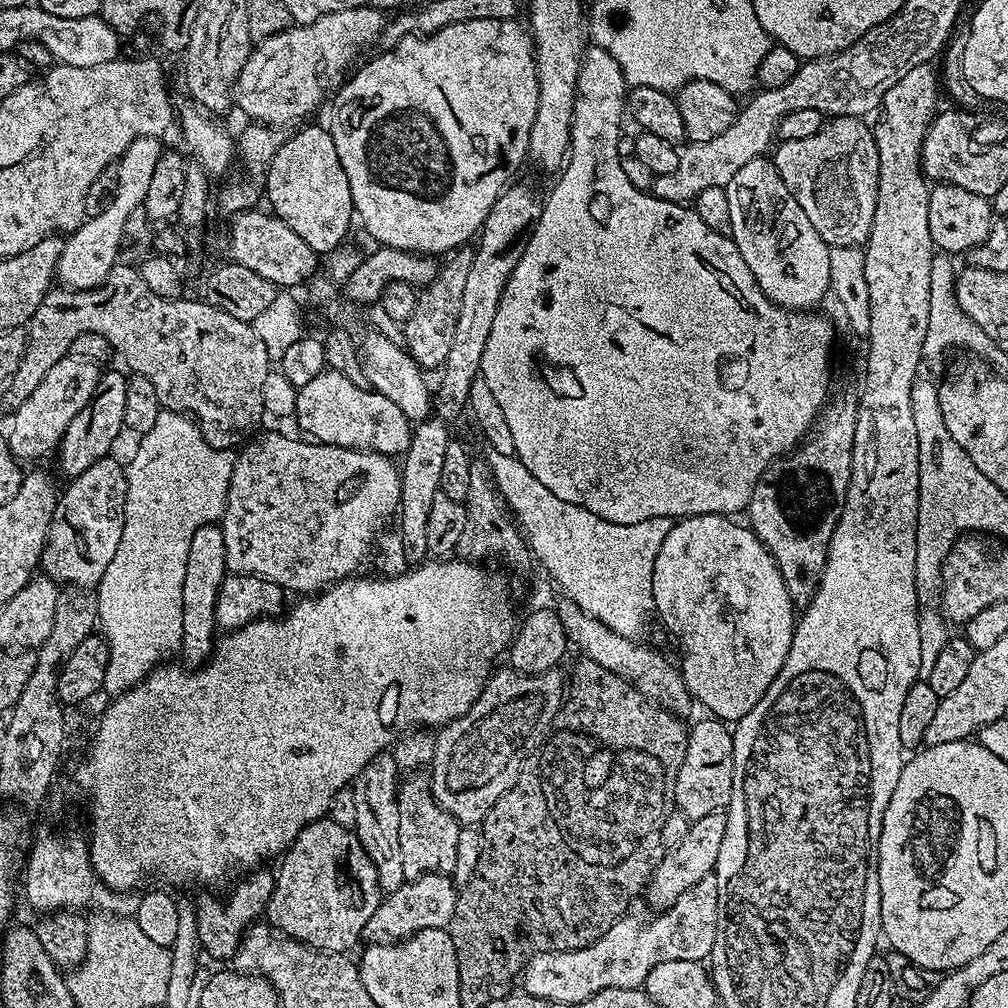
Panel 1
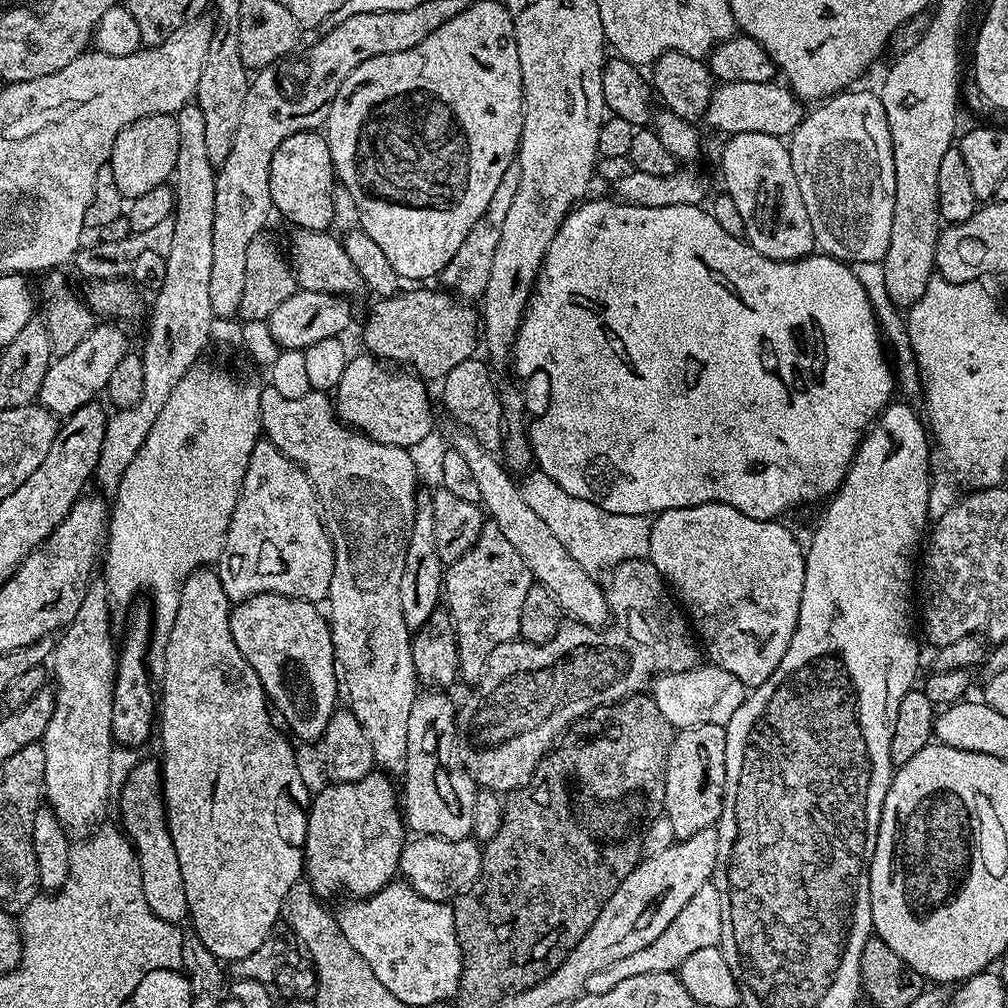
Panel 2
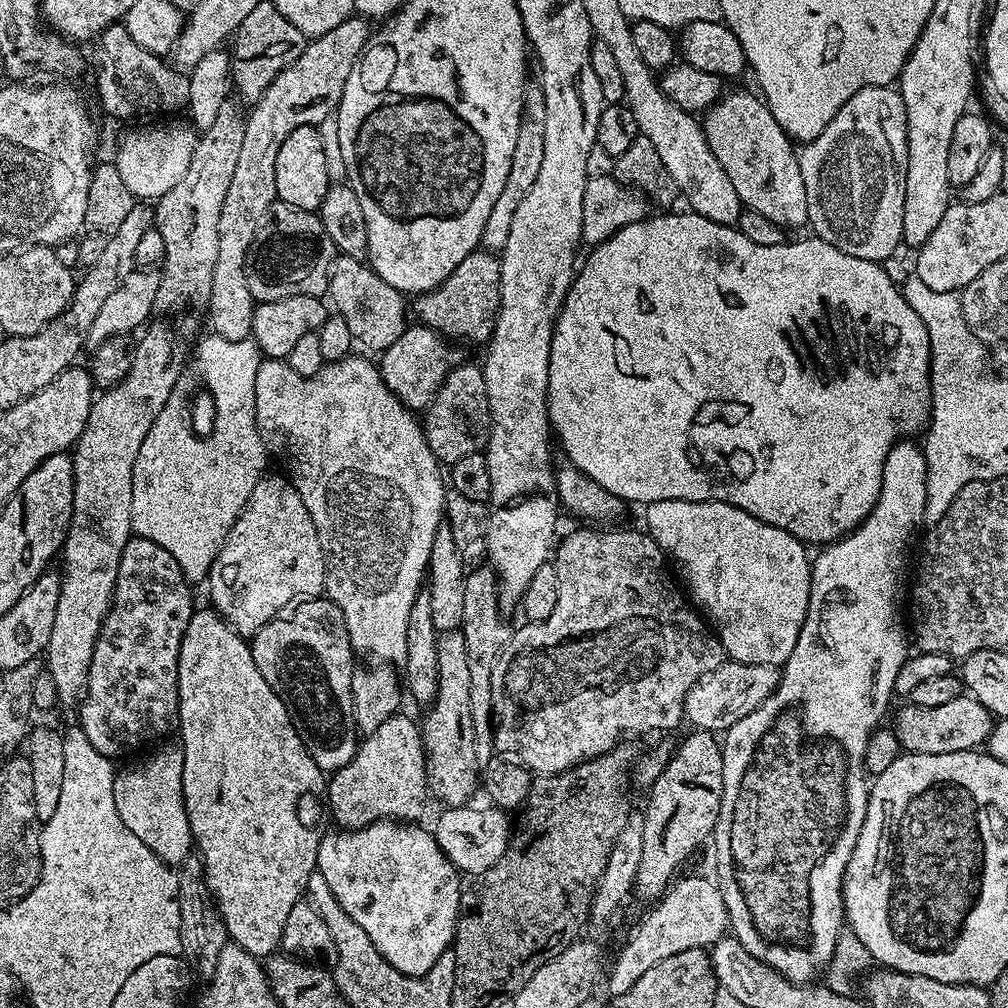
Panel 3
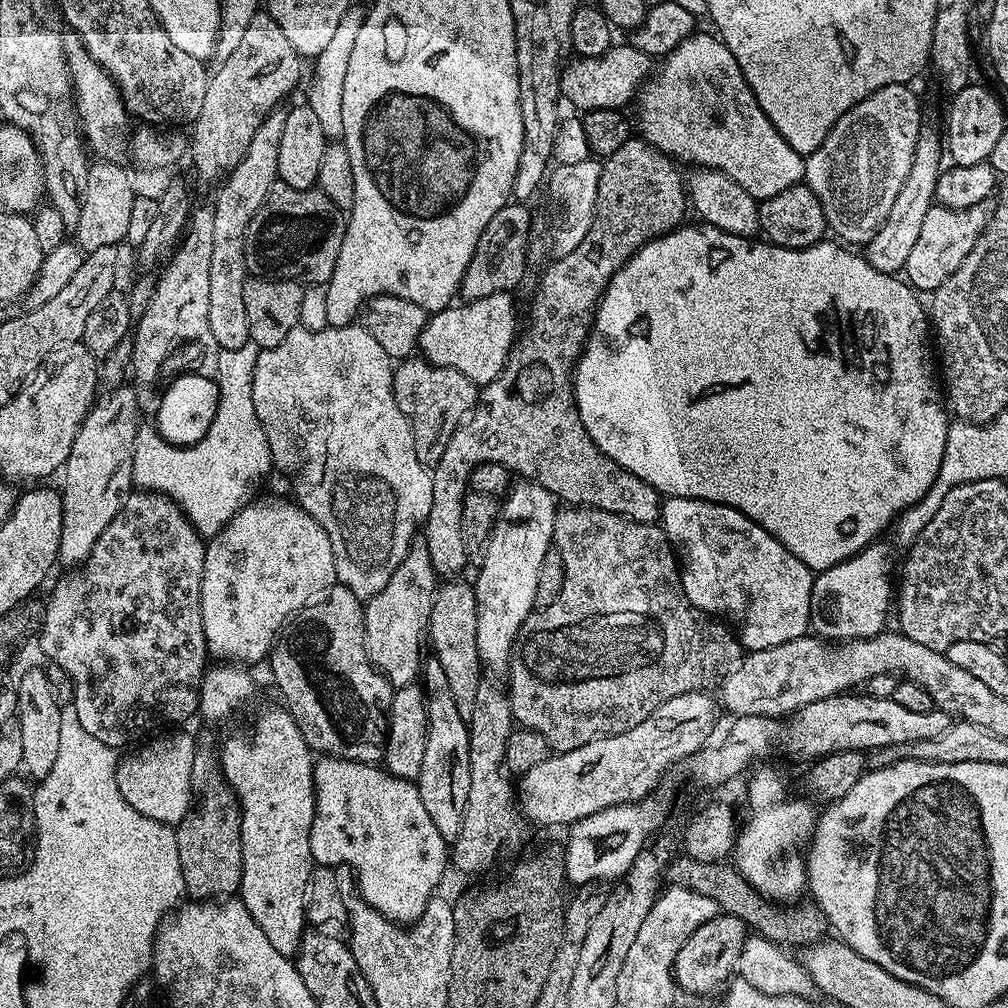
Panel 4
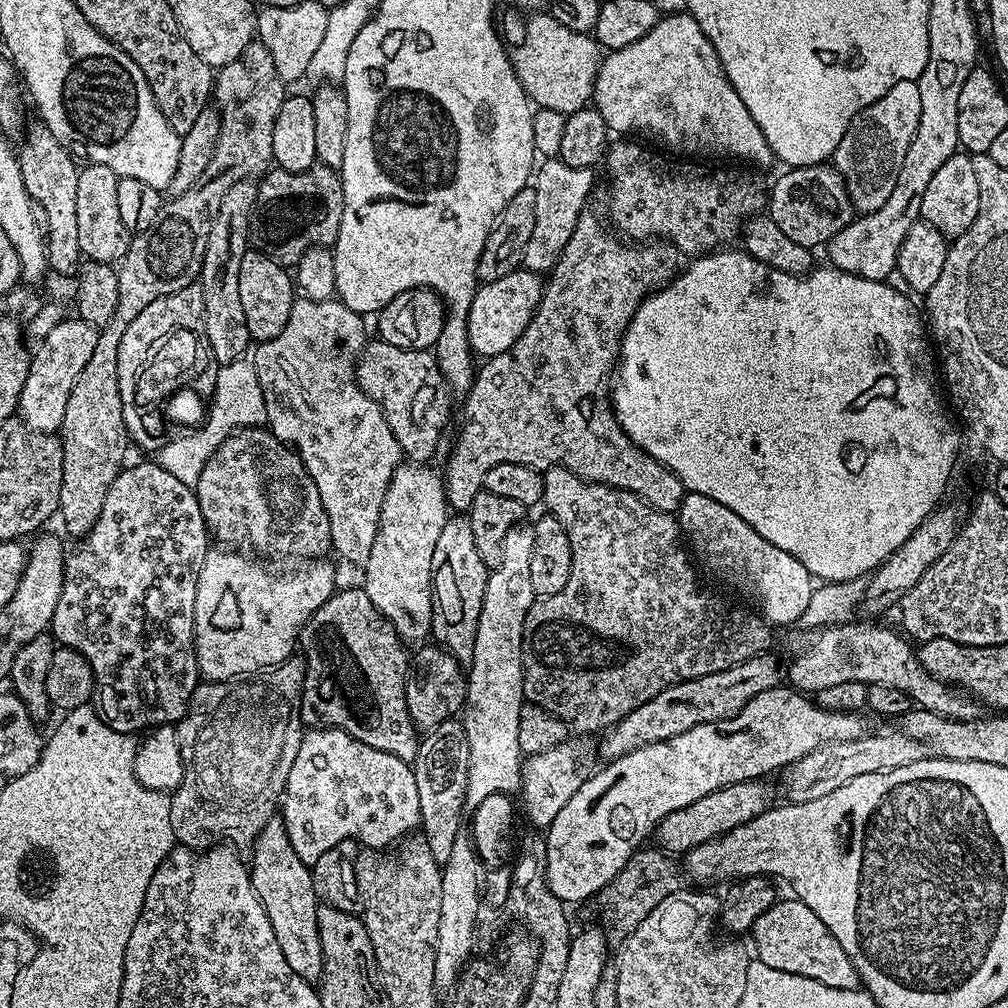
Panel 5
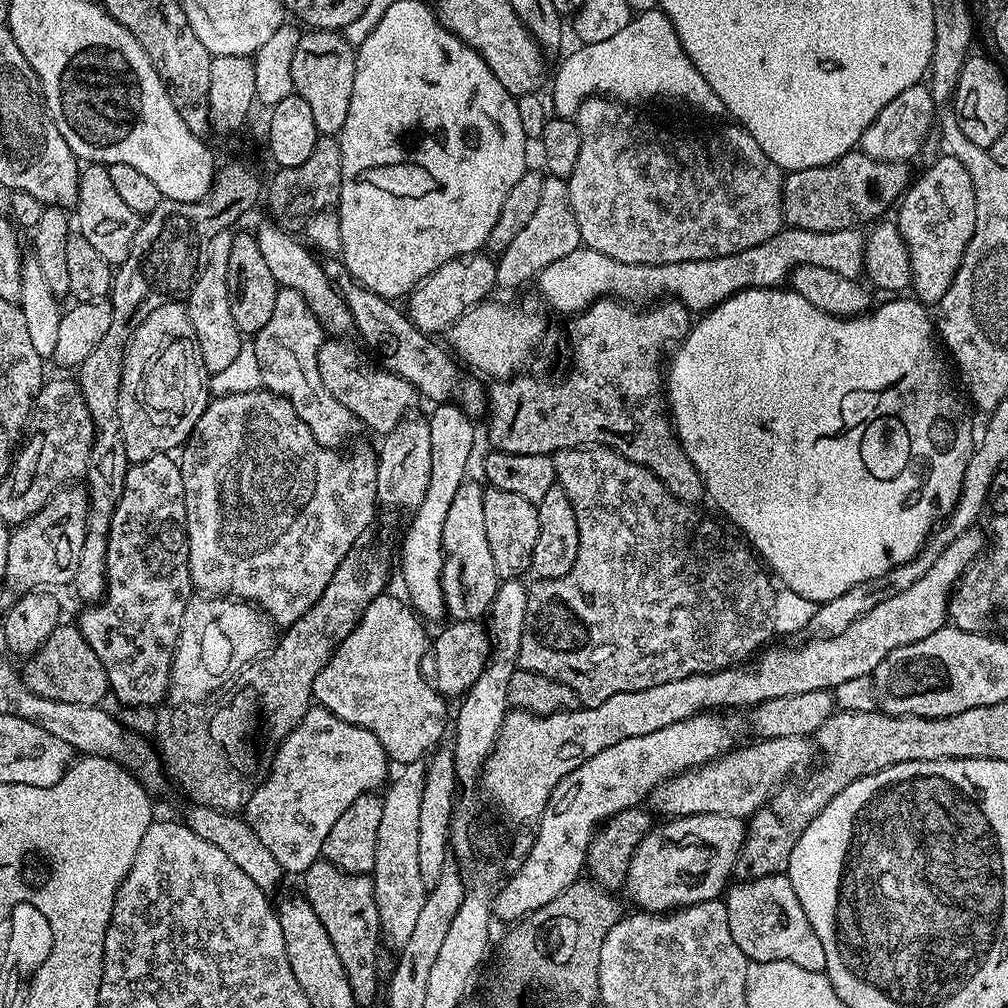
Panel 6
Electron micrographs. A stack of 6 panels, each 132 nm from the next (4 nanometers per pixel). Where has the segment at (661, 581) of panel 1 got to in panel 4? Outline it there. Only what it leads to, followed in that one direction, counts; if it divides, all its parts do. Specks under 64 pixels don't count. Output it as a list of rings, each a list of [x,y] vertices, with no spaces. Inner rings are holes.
[[[669,496],[661,503],[658,521],[666,538],[672,543],[672,551],[682,565],[680,581],[688,601],[695,608],[709,614],[736,612],[740,619],[738,639],[741,649],[748,652],[770,650],[770,646],[782,646],[794,638],[805,635],[812,623],[810,594],[812,593],[813,569],[807,568],[782,542],[778,542],[762,526],[758,526],[746,514],[725,504],[705,500],[691,500],[681,496]]]

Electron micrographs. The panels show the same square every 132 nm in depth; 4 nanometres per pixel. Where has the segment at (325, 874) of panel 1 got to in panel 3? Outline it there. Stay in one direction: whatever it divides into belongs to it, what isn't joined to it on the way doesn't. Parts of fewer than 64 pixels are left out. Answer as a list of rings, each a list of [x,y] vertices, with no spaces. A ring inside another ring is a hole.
[[[402,715],[386,718],[376,730],[367,733],[359,741],[354,758],[331,773],[326,784],[326,804],[331,819],[333,816],[341,829],[364,828],[375,820],[423,821],[424,807],[430,801],[424,738],[421,725]]]

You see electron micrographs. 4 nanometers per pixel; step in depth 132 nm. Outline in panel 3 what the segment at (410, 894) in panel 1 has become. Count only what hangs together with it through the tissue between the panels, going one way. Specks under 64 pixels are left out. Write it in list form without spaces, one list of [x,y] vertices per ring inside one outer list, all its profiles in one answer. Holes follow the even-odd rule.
[[[495,806],[488,808],[459,808],[445,807],[444,813],[436,820],[434,835],[438,846],[446,854],[446,858],[453,864],[457,872],[468,876],[482,874],[482,870],[490,870],[502,854],[506,854],[508,841],[514,831],[513,825],[508,825],[507,811]]]

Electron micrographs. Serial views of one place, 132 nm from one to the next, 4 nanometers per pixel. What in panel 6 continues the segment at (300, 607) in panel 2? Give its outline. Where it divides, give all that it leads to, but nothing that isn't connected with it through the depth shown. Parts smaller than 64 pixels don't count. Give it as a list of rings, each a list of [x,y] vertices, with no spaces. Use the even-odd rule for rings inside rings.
[[[385,594],[385,595],[379,596],[378,598],[374,598],[374,602],[370,602],[370,606],[366,606],[366,610],[362,614],[362,618],[354,626],[354,630],[352,631],[352,633],[350,633],[349,636],[347,636],[338,645],[338,647],[336,647],[335,650],[332,651],[332,657],[330,657],[330,659],[326,662],[326,666],[323,668],[322,671],[320,671],[320,673],[318,674],[318,678],[314,678],[314,690],[312,691],[313,701],[315,701],[315,703],[317,705],[319,705],[319,707],[325,708],[326,710],[330,710],[330,714],[334,714],[338,718],[342,718],[342,722],[350,722],[354,726],[362,726],[366,730],[370,730],[370,734],[374,734],[375,736],[377,736],[377,738],[379,738],[380,741],[382,742],[382,746],[384,747],[384,749],[388,751],[389,761],[396,763],[396,760],[397,760],[397,762],[398,762],[397,765],[400,765],[400,766],[403,766],[405,764],[415,764],[417,762],[423,761],[425,759],[425,757],[427,757],[429,755],[429,753],[431,753],[433,751],[433,749],[435,749],[437,747],[437,745],[439,745],[441,743],[441,741],[443,741],[440,739],[443,738],[444,731],[446,731],[447,728],[449,731],[449,728],[450,728],[450,712],[449,712],[449,716],[448,716],[449,701],[447,699],[445,699],[445,697],[441,696],[439,692],[436,691],[435,687],[433,687],[433,685],[430,683],[429,677],[428,677],[428,680],[426,677],[424,677],[424,660],[425,660],[425,664],[426,664],[426,657],[429,655],[429,652],[430,652],[430,632],[429,632],[429,636],[428,636],[428,632],[426,629],[424,629],[424,627],[426,627],[425,621],[423,619],[421,619],[420,616],[418,616],[416,614],[416,612],[414,612],[413,609],[411,607],[409,607],[409,605],[407,603],[405,603],[405,601],[403,599],[401,599],[401,601],[400,601],[398,597],[391,596],[391,594]]]

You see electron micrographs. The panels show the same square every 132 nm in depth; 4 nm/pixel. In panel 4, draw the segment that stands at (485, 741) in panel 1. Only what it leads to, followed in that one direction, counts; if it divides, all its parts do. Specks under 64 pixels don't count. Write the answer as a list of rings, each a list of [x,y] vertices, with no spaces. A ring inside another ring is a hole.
[[[564,506],[559,509],[554,518],[553,545],[562,554],[564,567],[564,581],[558,598],[545,608],[534,610],[526,618],[526,622],[518,630],[516,645],[512,647],[512,660],[508,664],[506,673],[506,691],[509,704],[512,707],[513,721],[519,727],[531,728],[532,731],[548,741],[549,749],[557,753],[569,752],[578,746],[586,746],[586,742],[596,740],[600,736],[613,736],[622,734],[638,722],[642,722],[651,712],[658,710],[662,702],[670,702],[670,698],[678,698],[678,694],[690,694],[712,690],[719,685],[724,677],[732,673],[733,668],[742,659],[742,649],[735,631],[732,632],[724,624],[719,624],[719,619],[713,618],[701,608],[695,608],[680,581],[680,568],[676,553],[672,551],[672,543],[666,538],[663,528],[659,523],[636,524],[624,516],[610,514],[606,510],[586,508],[583,506]]]

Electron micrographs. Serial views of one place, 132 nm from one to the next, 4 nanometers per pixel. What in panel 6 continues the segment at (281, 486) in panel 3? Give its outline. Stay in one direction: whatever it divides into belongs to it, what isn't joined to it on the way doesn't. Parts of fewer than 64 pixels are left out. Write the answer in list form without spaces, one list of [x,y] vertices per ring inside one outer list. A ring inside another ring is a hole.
[[[211,594],[193,595],[186,606],[184,625],[168,675],[171,703],[200,704],[211,692],[219,693],[225,685],[236,679],[242,669],[263,656],[277,636],[272,621],[251,603]]]

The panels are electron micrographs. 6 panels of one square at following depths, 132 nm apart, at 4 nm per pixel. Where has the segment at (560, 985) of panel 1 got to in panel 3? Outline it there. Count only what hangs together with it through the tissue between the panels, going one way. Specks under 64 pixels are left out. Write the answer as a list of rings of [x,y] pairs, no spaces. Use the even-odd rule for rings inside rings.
[[[688,876],[685,880],[679,880],[677,879],[668,891],[659,897],[655,903],[657,904],[656,908],[649,910],[648,917],[637,926],[636,933],[625,942],[624,949],[617,954],[616,965],[613,966],[612,973],[608,976],[608,988],[613,992],[613,997],[618,998],[622,994],[626,994],[630,990],[630,986],[634,986],[634,982],[638,978],[642,978],[642,974],[646,974],[646,970],[650,970],[650,966],[662,962],[662,958],[691,948],[707,949],[716,941],[724,938],[729,931],[726,902],[722,898],[720,886],[715,879],[708,877],[707,880],[704,876]]]

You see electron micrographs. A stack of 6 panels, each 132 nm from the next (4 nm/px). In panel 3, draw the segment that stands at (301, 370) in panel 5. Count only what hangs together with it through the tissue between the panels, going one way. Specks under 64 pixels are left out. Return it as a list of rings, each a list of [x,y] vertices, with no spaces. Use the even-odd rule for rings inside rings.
[[[349,354],[344,356],[340,360],[334,360],[325,363],[324,367],[319,368],[313,376],[303,376],[298,374],[291,368],[288,364],[287,359],[274,360],[271,358],[261,359],[260,365],[258,366],[258,374],[254,378],[254,406],[256,407],[256,421],[258,422],[258,430],[260,431],[260,437],[264,443],[264,447],[268,449],[269,453],[273,457],[276,456],[285,464],[288,469],[286,469],[287,475],[292,481],[292,485],[298,490],[298,494],[302,498],[302,502],[306,506],[306,510],[310,514],[310,518],[314,522],[316,527],[316,540],[322,546],[324,551],[324,592],[326,593],[327,599],[333,600],[333,602],[338,606],[338,610],[342,610],[342,618],[346,622],[346,630],[348,631],[348,637],[352,643],[353,653],[357,657],[369,656],[372,662],[379,662],[381,665],[391,665],[400,666],[403,665],[404,659],[406,658],[406,622],[410,622],[410,606],[414,606],[414,598],[417,594],[422,591],[422,585],[426,580],[426,573],[428,570],[428,563],[430,562],[430,550],[434,546],[434,534],[438,530],[438,526],[444,520],[444,498],[446,495],[446,476],[440,473],[440,468],[442,469],[441,461],[436,459],[436,455],[430,450],[430,446],[426,442],[424,437],[424,429],[422,427],[421,421],[416,420],[414,417],[413,409],[407,408],[406,405],[394,394],[388,387],[385,386],[384,380],[380,376],[380,369],[375,363],[372,364],[367,360],[369,357],[356,356],[357,354]]]

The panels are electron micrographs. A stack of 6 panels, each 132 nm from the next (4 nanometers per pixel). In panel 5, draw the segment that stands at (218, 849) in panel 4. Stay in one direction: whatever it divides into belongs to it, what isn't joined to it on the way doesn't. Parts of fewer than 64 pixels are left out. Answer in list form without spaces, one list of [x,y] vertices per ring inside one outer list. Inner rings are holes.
[[[289,658],[262,672],[257,672],[251,678],[241,679],[231,685],[232,690],[225,696],[208,696],[204,705],[199,708],[196,702],[188,705],[188,712],[181,718],[179,724],[175,725],[178,746],[184,763],[182,782],[171,793],[172,805],[170,806],[170,826],[174,826],[176,844],[193,850],[207,850],[220,845],[228,845],[237,850],[250,850],[256,844],[258,834],[277,815],[278,805],[281,803],[284,787],[290,774],[290,766],[294,766],[294,757],[298,755],[298,746],[302,742],[306,725],[300,718],[300,707],[302,706],[302,694],[304,693],[304,665],[299,659]]]

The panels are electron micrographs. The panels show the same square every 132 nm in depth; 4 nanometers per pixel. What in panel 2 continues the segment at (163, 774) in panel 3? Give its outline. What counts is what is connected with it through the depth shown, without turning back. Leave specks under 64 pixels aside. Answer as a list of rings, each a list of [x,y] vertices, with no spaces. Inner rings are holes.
[[[144,760],[128,772],[124,785],[119,785],[120,820],[123,831],[136,850],[140,862],[142,894],[150,902],[150,910],[166,922],[179,925],[188,915],[186,890],[182,886],[182,870],[178,867],[178,854],[174,850],[172,835],[168,829],[168,812],[164,808],[164,785],[159,763]]]

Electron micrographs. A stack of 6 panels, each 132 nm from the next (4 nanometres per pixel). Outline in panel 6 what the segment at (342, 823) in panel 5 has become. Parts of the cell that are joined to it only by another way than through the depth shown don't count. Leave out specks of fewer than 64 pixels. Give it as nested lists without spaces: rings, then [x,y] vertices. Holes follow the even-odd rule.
[[[313,706],[304,715],[302,722],[298,722],[292,733],[276,747],[272,769],[244,805],[243,819],[248,821],[254,834],[262,838],[266,850],[270,850],[274,858],[278,858],[285,873],[302,874],[313,862],[321,859],[326,834],[330,834],[331,827],[334,822],[338,822],[346,806],[350,806],[350,802],[354,802],[359,796],[375,793],[376,787],[389,779],[388,767],[388,751],[377,736],[370,734],[370,730],[354,726],[350,722],[342,722],[342,718],[330,714],[330,710]]]

